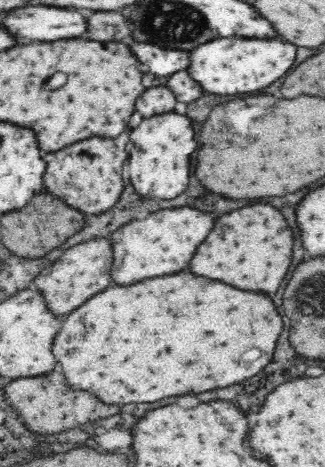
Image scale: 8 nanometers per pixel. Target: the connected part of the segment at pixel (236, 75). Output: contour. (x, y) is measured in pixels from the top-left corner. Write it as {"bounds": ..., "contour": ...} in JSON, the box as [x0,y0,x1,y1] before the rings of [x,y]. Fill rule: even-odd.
{"bounds":[189,37,295,95],"contour":[[[221,37],[189,51],[189,77],[209,93],[235,95],[263,89],[283,77],[295,59],[295,45],[283,41]]]}

